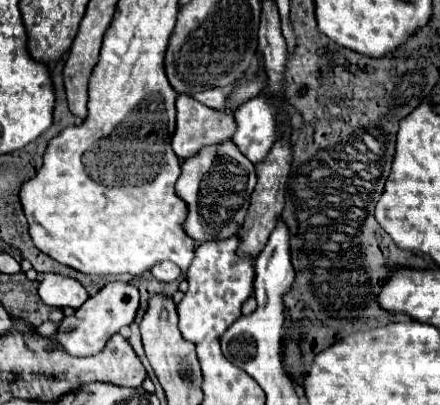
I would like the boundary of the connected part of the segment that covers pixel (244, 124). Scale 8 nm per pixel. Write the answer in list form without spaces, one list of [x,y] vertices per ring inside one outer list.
[[[254,97],[236,109],[238,131],[232,141],[252,163],[262,161],[278,139],[276,113],[276,105],[266,97]]]

